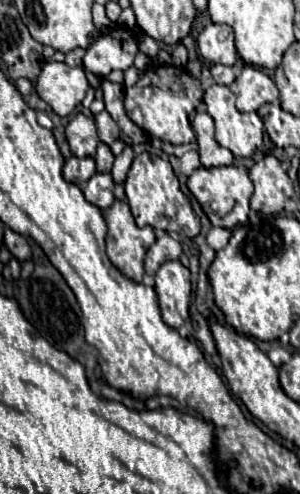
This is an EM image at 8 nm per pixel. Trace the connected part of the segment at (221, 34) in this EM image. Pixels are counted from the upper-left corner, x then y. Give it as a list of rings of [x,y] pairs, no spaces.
[[[209,23],[197,37],[199,53],[207,63],[235,65],[237,49],[233,39],[233,29],[229,25]]]

